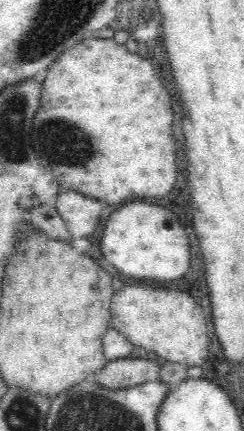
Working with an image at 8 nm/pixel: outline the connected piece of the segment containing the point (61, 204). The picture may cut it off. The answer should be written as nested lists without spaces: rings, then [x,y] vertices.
[[[62,188],[54,203],[72,239],[91,236],[102,215],[102,202],[86,197],[79,191]]]

